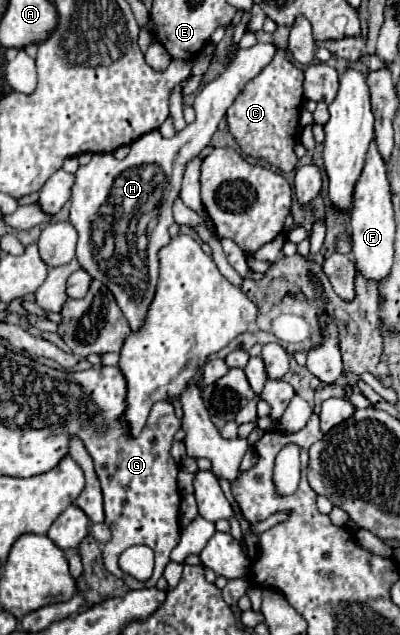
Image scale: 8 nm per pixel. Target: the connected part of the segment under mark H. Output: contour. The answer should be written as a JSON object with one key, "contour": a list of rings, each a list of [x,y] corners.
{"contour":[[[256,44],[248,50],[238,50],[234,62],[210,84],[204,86],[204,90],[194,100],[196,120],[188,124],[182,132],[178,132],[172,138],[164,138],[158,130],[152,130],[144,136],[140,136],[136,142],[130,144],[130,154],[124,160],[114,158],[114,154],[94,154],[92,160],[86,166],[80,166],[76,172],[76,182],[72,186],[72,198],[70,198],[70,222],[78,232],[78,248],[76,258],[80,266],[96,280],[104,282],[108,290],[114,294],[124,318],[128,320],[130,330],[140,330],[144,326],[144,314],[148,314],[148,306],[152,304],[152,298],[156,294],[156,282],[160,278],[160,266],[158,266],[158,252],[162,246],[170,242],[170,226],[174,224],[172,216],[172,204],[180,196],[180,186],[184,178],[186,164],[200,154],[204,146],[210,144],[212,134],[218,128],[218,122],[224,118],[228,106],[236,100],[240,90],[262,72],[262,68],[274,58],[274,44]]]}

